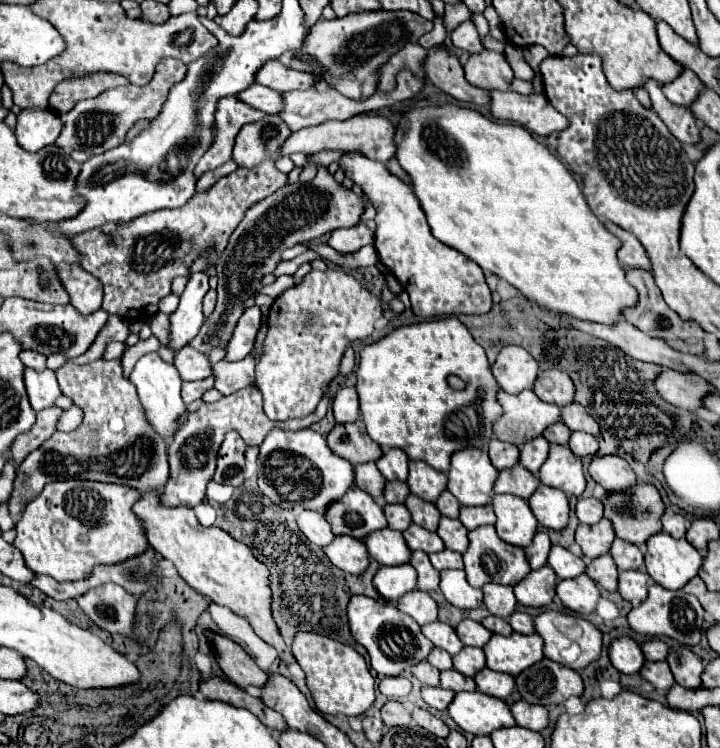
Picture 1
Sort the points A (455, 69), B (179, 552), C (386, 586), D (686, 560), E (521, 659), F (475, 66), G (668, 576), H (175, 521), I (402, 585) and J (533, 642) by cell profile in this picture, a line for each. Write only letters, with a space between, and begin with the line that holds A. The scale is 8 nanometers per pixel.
A
B H
C I
D G
E J
F

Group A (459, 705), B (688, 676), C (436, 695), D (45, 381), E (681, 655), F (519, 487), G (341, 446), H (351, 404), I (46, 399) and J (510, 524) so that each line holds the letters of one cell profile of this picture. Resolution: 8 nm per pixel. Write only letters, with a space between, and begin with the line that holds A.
A
B E
C
D I
F
G
H
J

